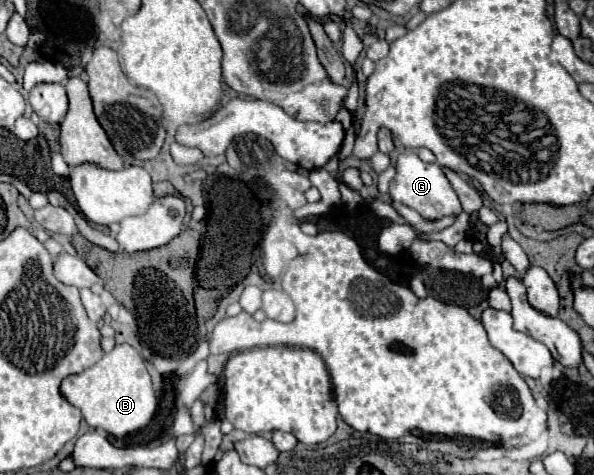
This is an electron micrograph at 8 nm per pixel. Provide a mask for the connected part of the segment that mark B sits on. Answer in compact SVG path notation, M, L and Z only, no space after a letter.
M127 343L115 345L115 349L93 367L65 377L61 383L61 395L81 411L89 427L103 429L115 437L125 437L143 429L157 409L157 395L151 387L151 377L143 365L143 359Z

